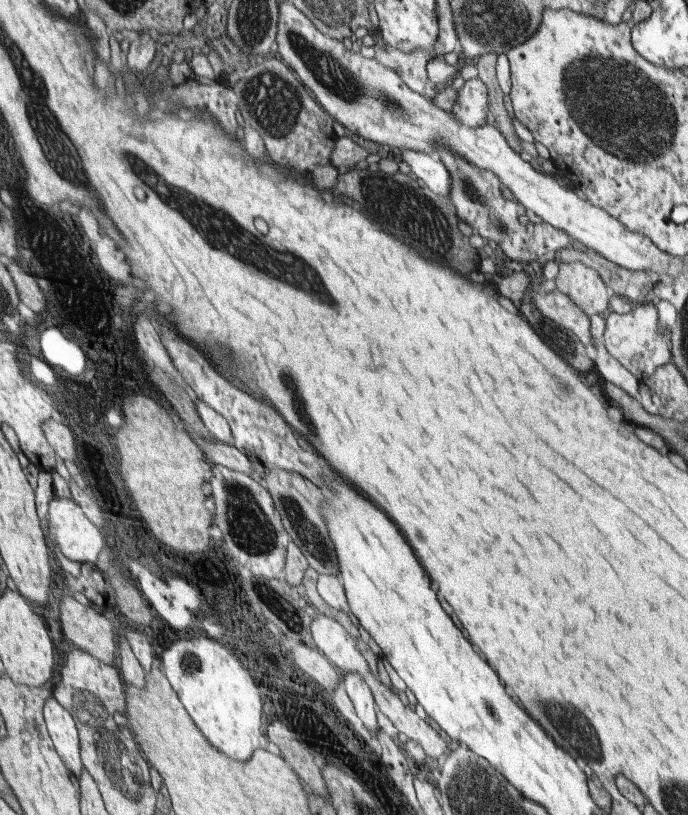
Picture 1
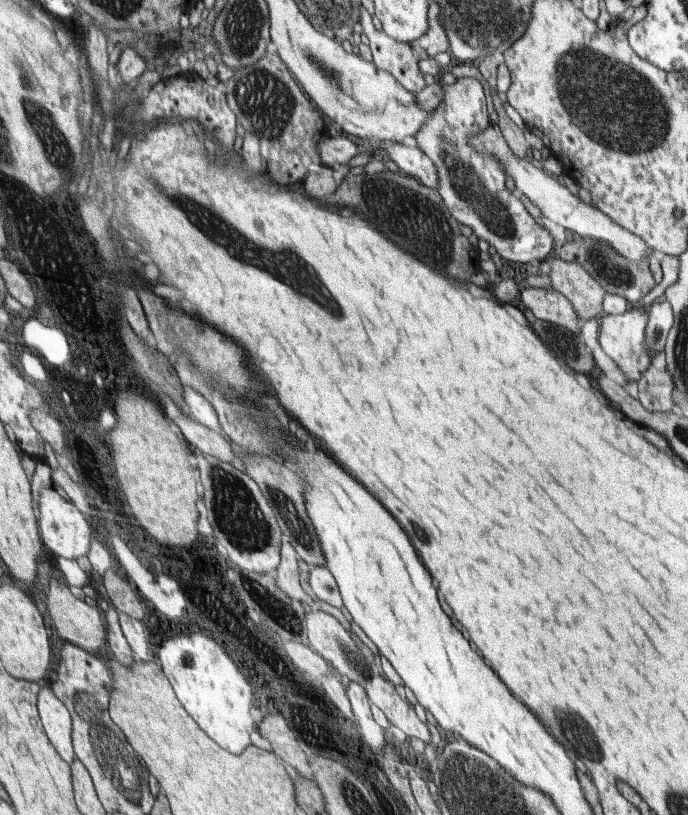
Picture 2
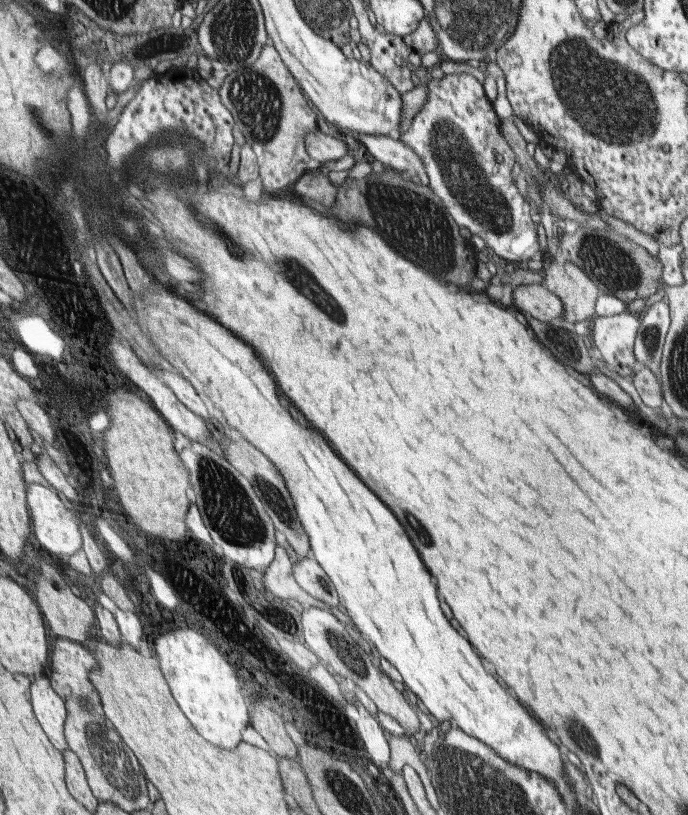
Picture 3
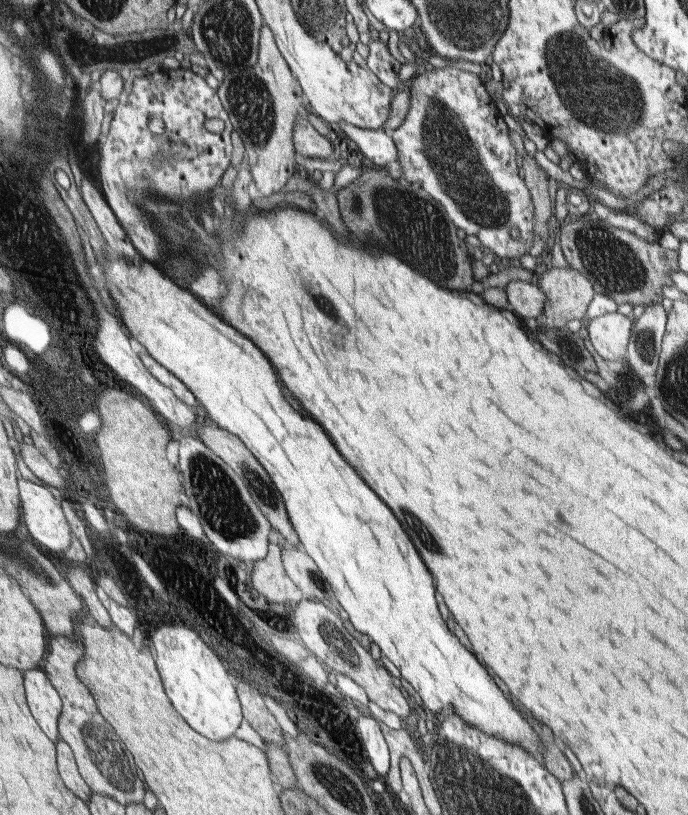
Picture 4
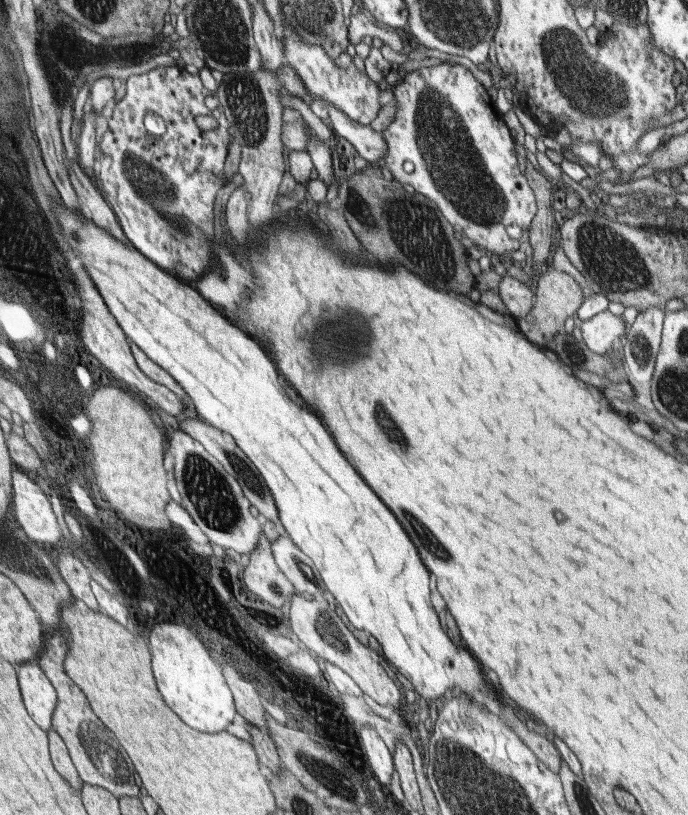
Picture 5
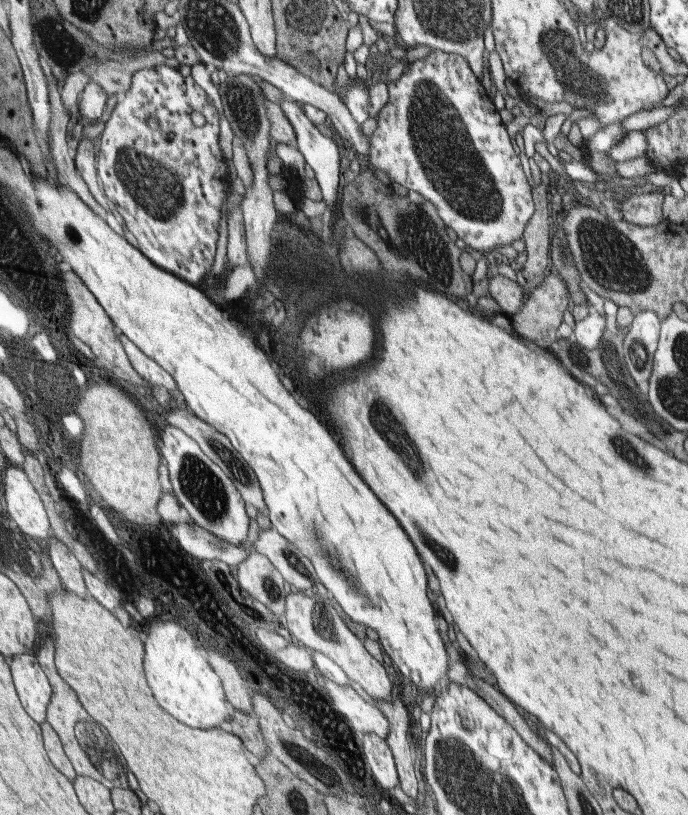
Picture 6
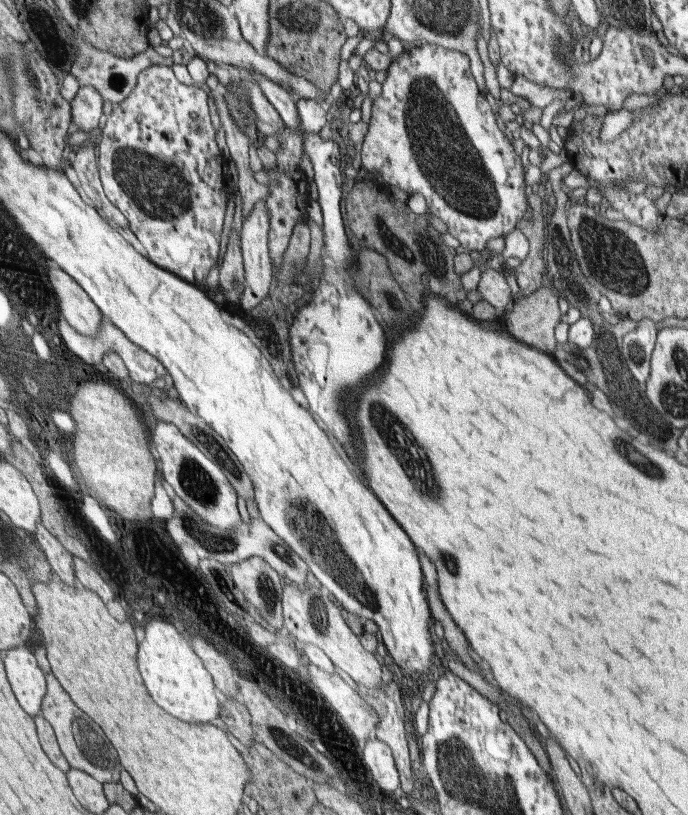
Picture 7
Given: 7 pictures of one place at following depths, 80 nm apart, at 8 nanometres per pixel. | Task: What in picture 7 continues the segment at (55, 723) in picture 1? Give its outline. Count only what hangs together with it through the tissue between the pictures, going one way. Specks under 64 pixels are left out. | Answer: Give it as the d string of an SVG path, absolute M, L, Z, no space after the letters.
M20 645L1 652L5 661L13 693L21 707L31 717L41 714L41 704L46 695L46 680L43 670L38 666L33 647Z

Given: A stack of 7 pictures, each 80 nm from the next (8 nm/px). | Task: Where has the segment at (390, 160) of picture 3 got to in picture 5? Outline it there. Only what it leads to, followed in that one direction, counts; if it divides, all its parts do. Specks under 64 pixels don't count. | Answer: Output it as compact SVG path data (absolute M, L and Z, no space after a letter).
M327 102L326 108L329 110L329 118L335 129L335 136L342 136L351 142L357 154L368 162L376 162L377 160L382 162L388 152L384 135L372 130L368 125L356 123L329 102Z

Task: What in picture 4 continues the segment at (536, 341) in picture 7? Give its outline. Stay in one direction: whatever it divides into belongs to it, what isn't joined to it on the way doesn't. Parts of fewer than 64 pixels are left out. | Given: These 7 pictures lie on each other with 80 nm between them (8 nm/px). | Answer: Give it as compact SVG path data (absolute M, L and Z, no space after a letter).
M545 264L543 269L538 272L537 281L539 287L547 296L547 304L543 314L538 318L529 320L526 328L538 336L538 332L544 332L546 328L567 327L570 320L586 319L588 305L592 302L595 295L592 283L581 272L571 268L558 268Z

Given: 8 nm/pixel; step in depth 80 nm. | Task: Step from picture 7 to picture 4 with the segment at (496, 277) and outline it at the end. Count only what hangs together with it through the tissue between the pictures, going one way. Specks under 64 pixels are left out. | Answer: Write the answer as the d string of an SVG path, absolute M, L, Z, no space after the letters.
M512 280L507 284L507 297L510 310L528 320L543 314L547 296L537 282Z

